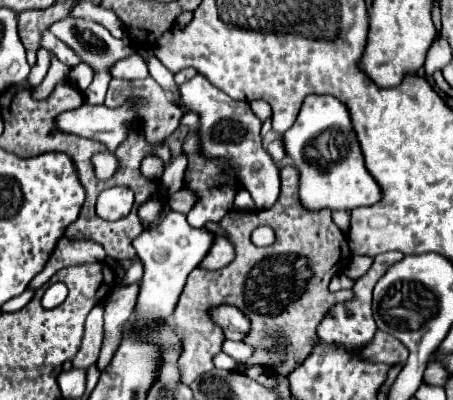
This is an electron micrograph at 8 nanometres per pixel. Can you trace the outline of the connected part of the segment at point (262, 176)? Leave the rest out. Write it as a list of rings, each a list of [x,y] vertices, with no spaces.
[[[197,74],[183,86],[181,104],[201,116],[199,134],[203,152],[213,158],[223,158],[233,170],[243,187],[251,192],[251,197],[259,210],[267,210],[277,202],[280,194],[280,169],[261,144],[261,120],[253,114],[247,102],[231,100],[225,92],[215,88],[205,76]]]

